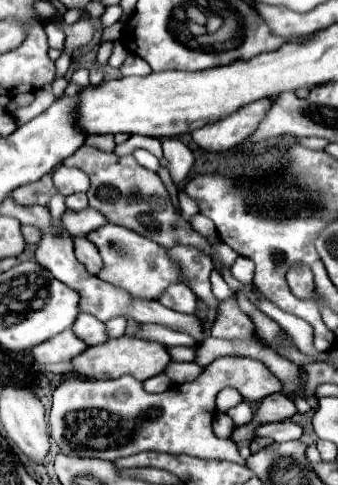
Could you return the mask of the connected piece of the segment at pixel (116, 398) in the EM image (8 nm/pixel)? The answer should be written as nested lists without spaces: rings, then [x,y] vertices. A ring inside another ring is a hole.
[[[219,357],[205,367],[199,379],[175,385],[157,395],[147,393],[143,385],[129,375],[99,381],[69,377],[53,393],[49,435],[61,453],[73,457],[115,461],[139,451],[161,451],[245,465],[237,445],[233,441],[219,441],[211,429],[217,411],[215,397],[225,387],[241,391],[245,401],[261,401],[263,397],[281,391],[281,381],[261,361],[245,357]]]

